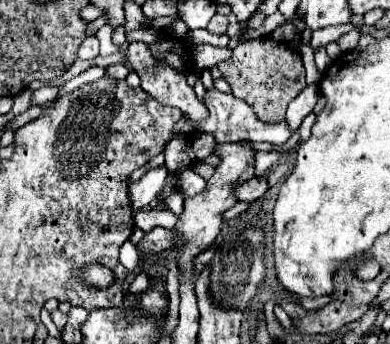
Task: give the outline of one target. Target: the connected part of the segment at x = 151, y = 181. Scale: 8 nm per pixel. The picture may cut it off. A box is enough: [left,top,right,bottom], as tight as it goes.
[129,167,167,211]

